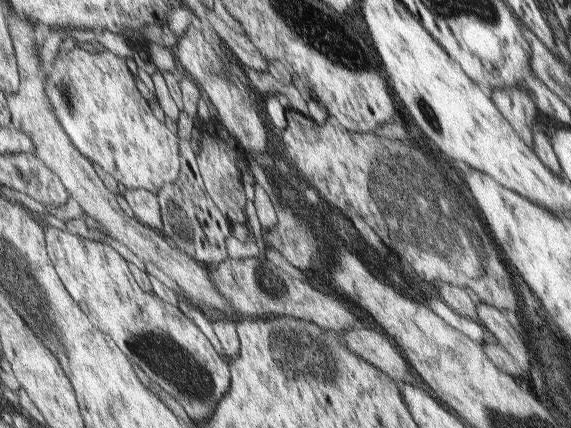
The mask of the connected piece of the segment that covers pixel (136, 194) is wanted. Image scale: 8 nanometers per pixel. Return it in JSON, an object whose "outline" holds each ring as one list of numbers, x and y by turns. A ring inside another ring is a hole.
{"outline":[[127,189,123,196,140,224,162,234,165,224,157,195,144,189]]}

